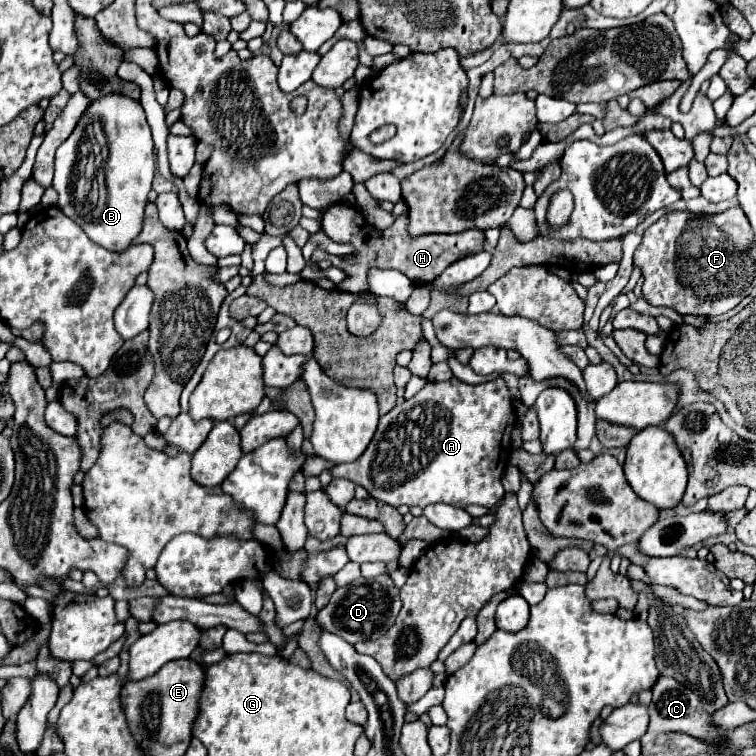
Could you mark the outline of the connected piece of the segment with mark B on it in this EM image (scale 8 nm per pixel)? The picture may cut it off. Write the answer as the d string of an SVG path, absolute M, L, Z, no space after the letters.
M111 93L93 101L89 113L85 113L77 129L57 149L53 189L59 193L59 209L69 219L73 219L87 233L91 241L113 253L121 253L141 233L143 213L147 205L147 195L151 191L153 175L155 175L155 155L153 155L151 127L145 119L141 103Z

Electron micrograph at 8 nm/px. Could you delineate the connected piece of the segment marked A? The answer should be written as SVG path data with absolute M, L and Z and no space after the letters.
M499 377L481 385L467 385L457 381L427 383L413 399L395 405L389 413L381 415L379 427L365 449L365 453L353 463L341 463L331 469L333 477L345 477L369 491L371 497L387 505L417 505L425 509L433 503L447 503L453 507L483 505L495 507L505 495L501 485L501 475L509 463L511 454L510 435L515 425L515 411L505 381Z

